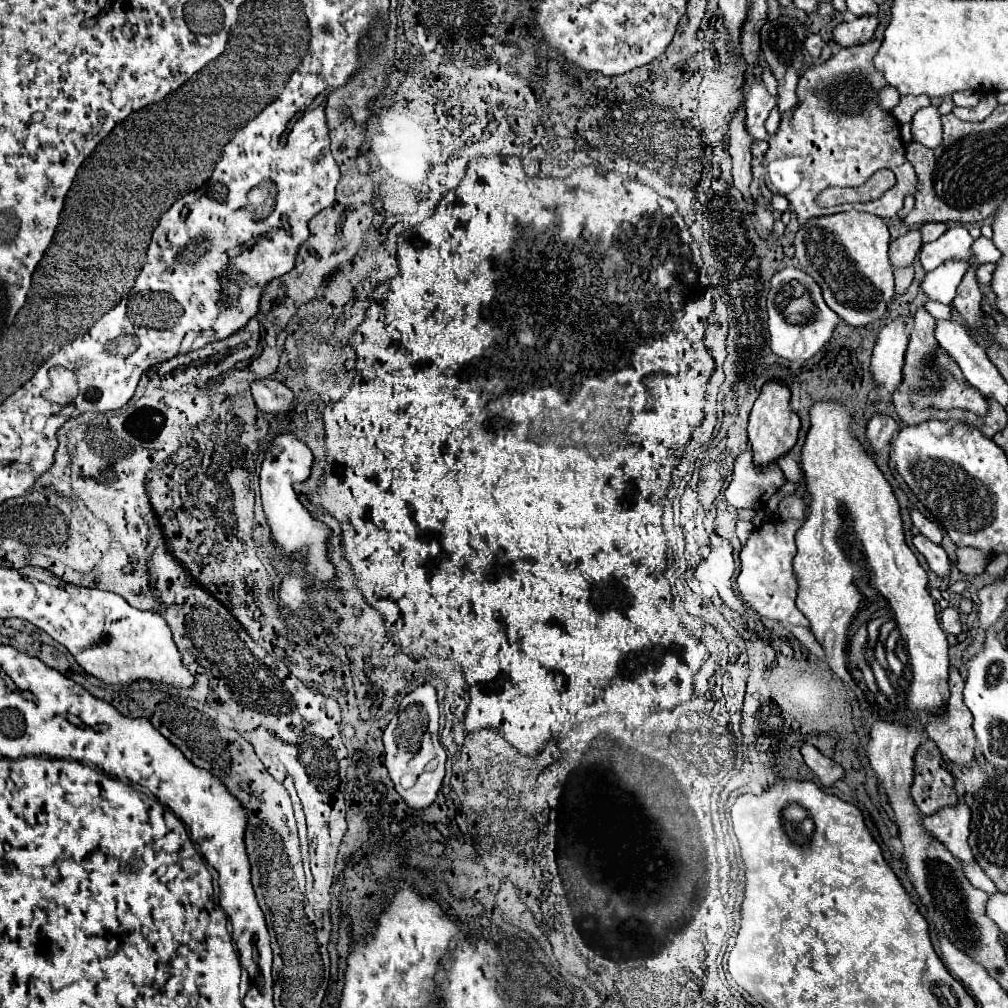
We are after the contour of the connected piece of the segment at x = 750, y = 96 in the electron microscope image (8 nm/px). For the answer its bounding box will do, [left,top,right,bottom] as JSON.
[744,78,776,140]

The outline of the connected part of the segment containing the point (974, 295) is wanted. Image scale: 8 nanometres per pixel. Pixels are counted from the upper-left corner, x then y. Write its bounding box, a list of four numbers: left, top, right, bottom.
[952,266,982,326]

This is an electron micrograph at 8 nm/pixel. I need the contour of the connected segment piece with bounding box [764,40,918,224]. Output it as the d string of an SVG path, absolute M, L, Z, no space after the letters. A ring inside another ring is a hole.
M870 40L864 46L840 48L828 62L808 66L798 82L798 104L794 110L782 114L778 132L770 138L770 148L764 158L764 168L768 168L774 186L770 190L788 198L800 224L812 216L846 210L892 218L902 208L904 198L914 196L918 190L916 172L904 156L898 122L878 106L878 90L886 86L882 74L872 64L878 46L878 40ZM882 168L890 168L896 174L896 184L878 200L834 208L816 206L816 196L822 190L830 186L862 186Z

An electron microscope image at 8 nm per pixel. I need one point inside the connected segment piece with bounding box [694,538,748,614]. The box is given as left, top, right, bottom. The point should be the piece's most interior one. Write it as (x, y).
(718, 569)

